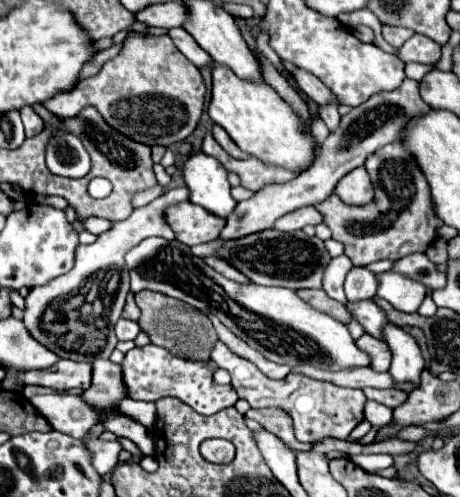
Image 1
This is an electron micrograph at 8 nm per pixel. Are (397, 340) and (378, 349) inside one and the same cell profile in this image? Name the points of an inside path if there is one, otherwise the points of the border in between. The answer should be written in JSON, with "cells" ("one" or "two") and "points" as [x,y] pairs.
{"cells":"two","points":[[383,339],[384,342],[386,342],[386,344],[388,344],[388,346],[390,347],[390,350],[392,351],[392,361],[388,373]]}

